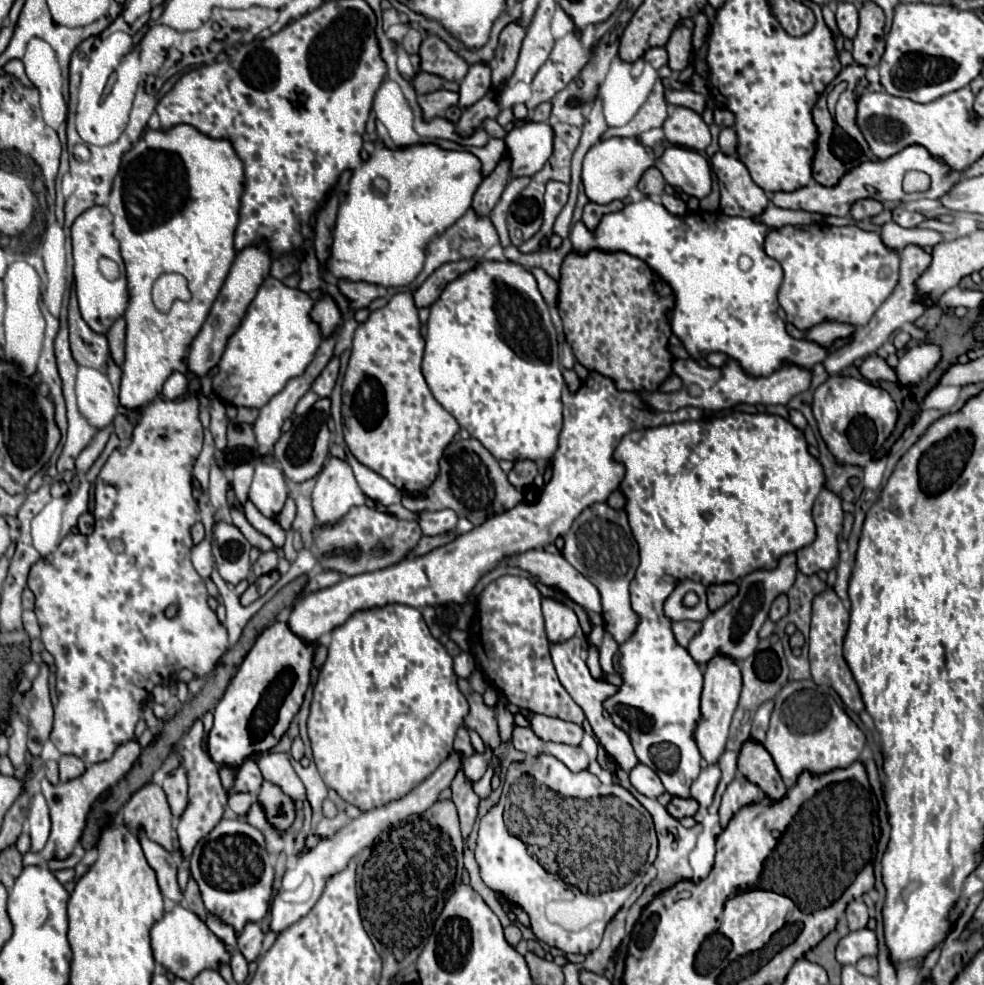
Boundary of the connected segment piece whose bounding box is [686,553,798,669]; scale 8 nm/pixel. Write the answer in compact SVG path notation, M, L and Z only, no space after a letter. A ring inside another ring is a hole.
M784 555L778 563L776 569L770 571L752 571L746 577L740 579L740 591L738 595L728 601L724 607L712 611L704 621L700 631L692 637L692 641L688 643L688 653L692 655L692 659L704 669L706 663L718 655L732 659L736 665L740 665L744 659L748 659L758 645L758 631L762 627L762 623L768 617L770 605L772 601L780 595L780 593L788 593L788 589L794 585L796 579L796 555Z

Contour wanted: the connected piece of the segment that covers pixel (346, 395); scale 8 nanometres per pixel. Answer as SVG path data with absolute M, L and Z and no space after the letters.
M402 291L358 325L342 381L342 431L350 453L402 493L420 497L436 481L444 449L460 431L456 419L432 397L420 371L422 355L418 307L412 293Z

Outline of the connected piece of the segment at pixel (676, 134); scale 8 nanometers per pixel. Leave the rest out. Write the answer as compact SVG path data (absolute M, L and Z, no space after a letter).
M676 107L674 113L662 125L666 139L672 145L680 145L702 153L710 141L710 129L702 117L686 107Z

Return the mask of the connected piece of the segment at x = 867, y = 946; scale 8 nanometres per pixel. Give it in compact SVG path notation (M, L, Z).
M872 929L850 931L836 945L836 961L840 965L854 965L860 957L876 955L876 953L878 953L878 941Z

